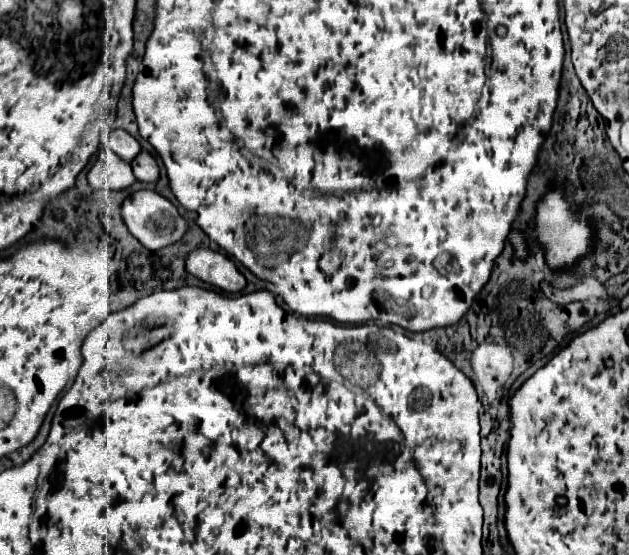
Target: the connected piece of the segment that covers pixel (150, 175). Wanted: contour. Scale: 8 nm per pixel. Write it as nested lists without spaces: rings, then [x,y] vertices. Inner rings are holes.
[[[143,150],[135,158],[135,162],[131,162],[131,166],[133,166],[137,180],[141,180],[141,182],[157,182],[159,180],[159,164],[157,164],[153,154]]]

